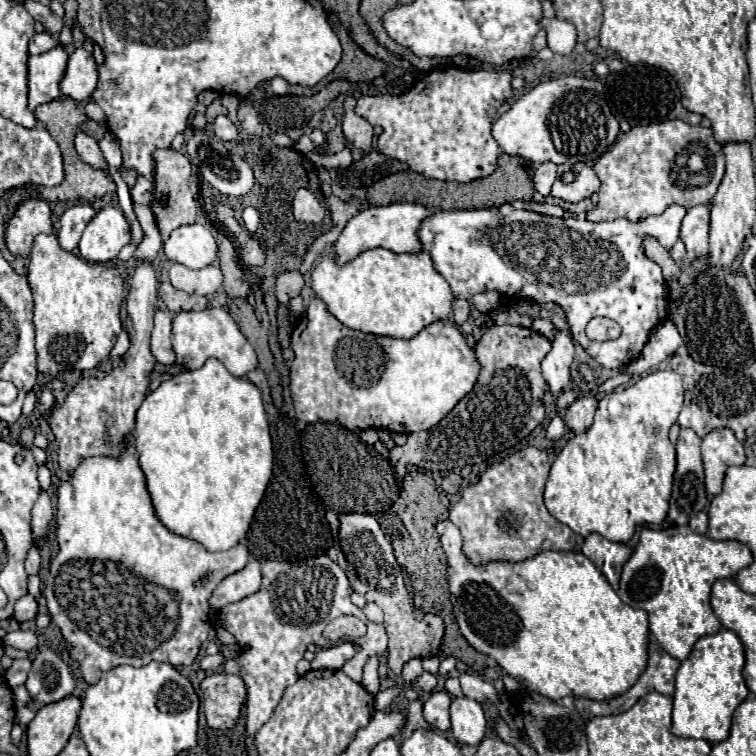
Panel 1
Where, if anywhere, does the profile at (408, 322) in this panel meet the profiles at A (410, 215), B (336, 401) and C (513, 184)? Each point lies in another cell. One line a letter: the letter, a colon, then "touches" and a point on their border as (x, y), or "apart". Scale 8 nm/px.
A: touches (376, 247)
B: touches (373, 333)
C: apart

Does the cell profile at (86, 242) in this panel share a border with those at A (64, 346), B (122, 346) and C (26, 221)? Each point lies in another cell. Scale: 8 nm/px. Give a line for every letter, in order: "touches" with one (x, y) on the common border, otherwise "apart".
A: touches (92, 262)
B: apart
C: apart

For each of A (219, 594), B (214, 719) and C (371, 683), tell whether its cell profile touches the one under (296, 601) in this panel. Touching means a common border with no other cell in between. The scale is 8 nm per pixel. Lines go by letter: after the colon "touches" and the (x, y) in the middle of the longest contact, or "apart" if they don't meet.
A: touches (246, 595)
B: touches (245, 687)
C: touches (372, 655)

